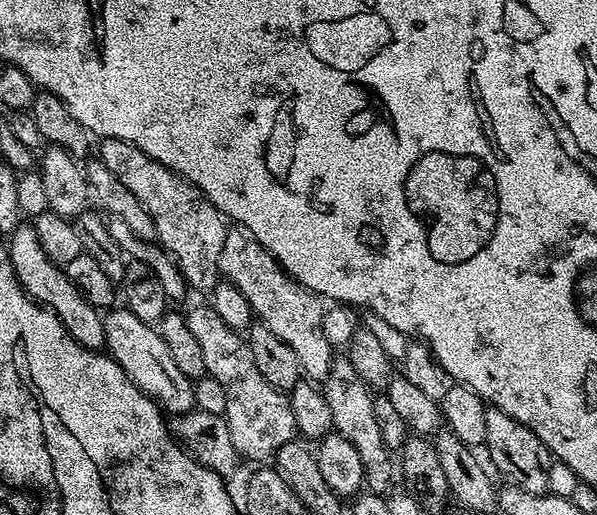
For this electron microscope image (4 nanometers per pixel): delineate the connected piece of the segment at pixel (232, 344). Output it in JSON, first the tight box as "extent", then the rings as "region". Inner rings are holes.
{"extent":[185,304,297,463],"region":[[[210,304],[195,305],[191,310],[186,310],[185,316],[189,331],[193,331],[193,339],[197,339],[197,343],[201,347],[201,359],[205,359],[205,367],[210,380],[215,380],[223,388],[224,410],[222,409],[222,412],[227,418],[227,426],[229,427],[229,435],[233,439],[233,447],[239,453],[240,458],[247,460],[248,457],[251,461],[259,461],[255,463],[266,462],[263,461],[266,457],[267,460],[274,458],[278,449],[285,447],[285,443],[294,441],[297,437],[288,394],[282,389],[275,389],[269,383],[265,383],[261,371],[257,371],[257,363],[253,363],[251,346],[236,330],[228,327],[225,319],[221,319],[221,315],[217,315],[217,311],[212,309]]]}

